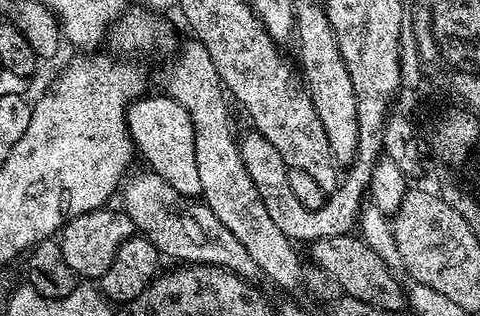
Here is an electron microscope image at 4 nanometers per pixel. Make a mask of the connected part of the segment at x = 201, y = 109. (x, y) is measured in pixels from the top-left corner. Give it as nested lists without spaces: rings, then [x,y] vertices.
[[[194,37],[181,45],[176,60],[168,67],[163,90],[171,99],[178,101],[186,113],[190,113],[196,134],[194,157],[198,161],[198,178],[202,181],[200,195],[203,203],[244,244],[274,287],[276,285],[286,293],[296,292],[294,290],[303,286],[303,262],[300,263],[293,240],[286,237],[274,224],[270,213],[266,213],[266,205],[262,205],[262,197],[250,173],[246,173],[237,132],[232,132],[232,123],[228,120],[229,100],[224,83],[218,77],[218,69],[214,69],[214,61],[210,61],[210,53],[206,53],[206,45]]]

